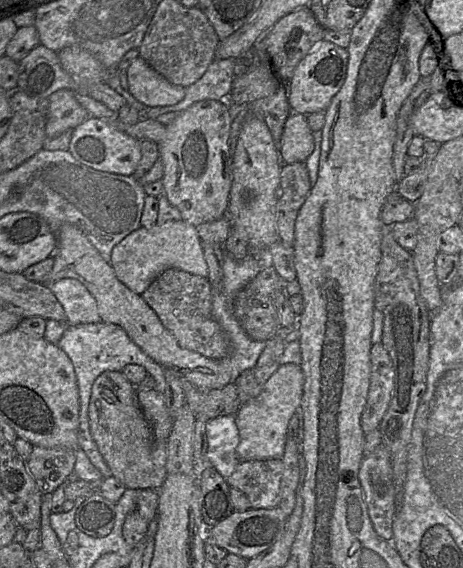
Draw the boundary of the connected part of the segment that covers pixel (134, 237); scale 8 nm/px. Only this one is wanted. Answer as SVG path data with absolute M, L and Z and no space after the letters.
M169 220L163 224L156 222L151 227L140 226L114 246L110 264L118 280L138 295L142 295L148 286L169 268L208 277L208 267L197 229L183 220Z

